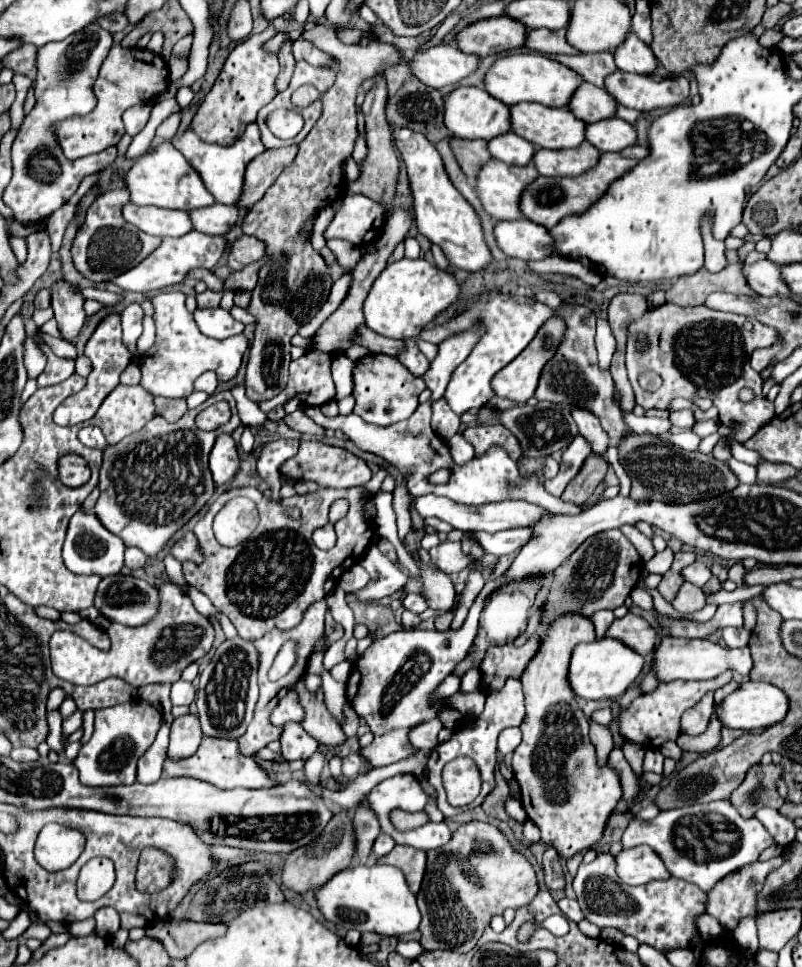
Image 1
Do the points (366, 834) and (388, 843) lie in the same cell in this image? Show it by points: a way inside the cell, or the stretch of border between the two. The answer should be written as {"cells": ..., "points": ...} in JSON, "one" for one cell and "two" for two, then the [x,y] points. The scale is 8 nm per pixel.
{"cells":"two","points":[[371,861],[372,848],[374,842],[377,840],[377,837],[382,832]]}

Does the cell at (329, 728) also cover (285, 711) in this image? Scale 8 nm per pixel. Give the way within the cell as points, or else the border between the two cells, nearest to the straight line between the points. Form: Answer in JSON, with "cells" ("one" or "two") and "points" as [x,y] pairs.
{"cells":"two","points":[[292,690],[299,694],[300,706],[303,706],[304,709],[304,719],[301,723]]}

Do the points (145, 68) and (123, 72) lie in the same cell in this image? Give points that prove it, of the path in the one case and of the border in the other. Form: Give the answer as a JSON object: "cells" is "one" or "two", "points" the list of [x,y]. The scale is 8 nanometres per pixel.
{"cells":"one","points":[[138,78]]}

